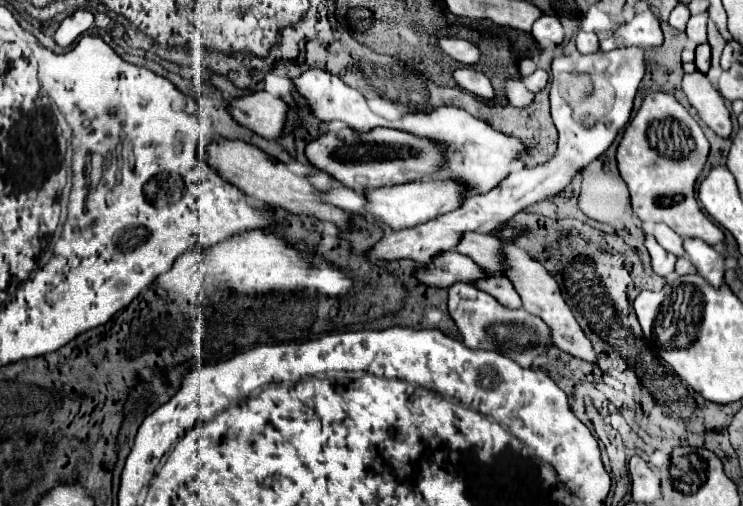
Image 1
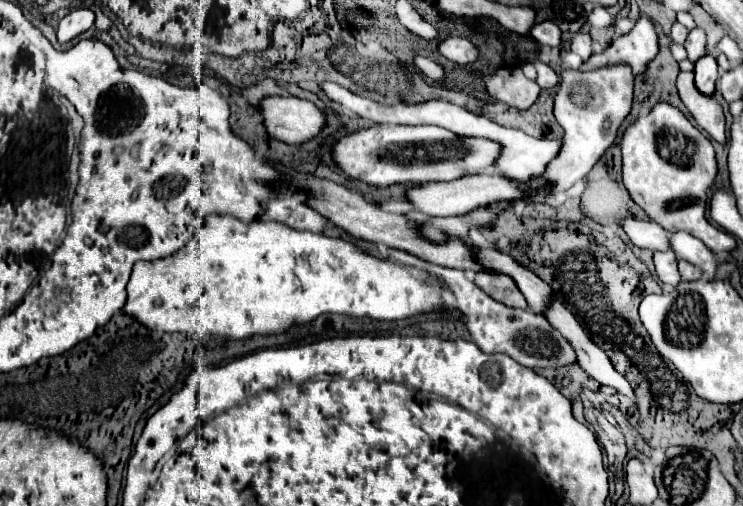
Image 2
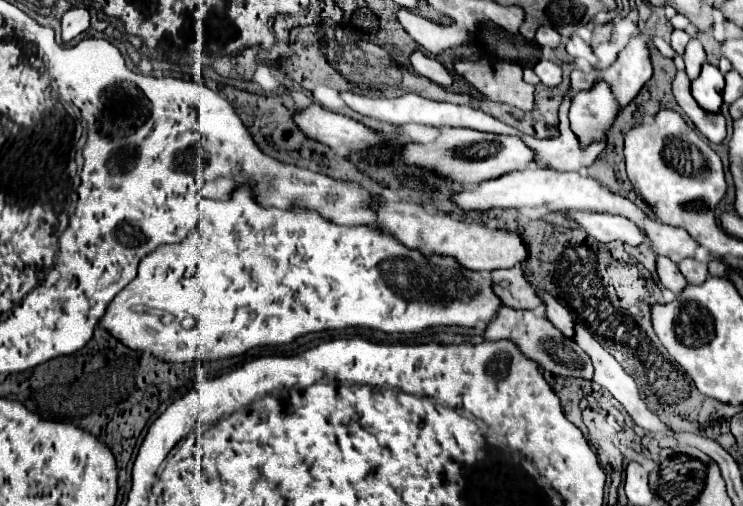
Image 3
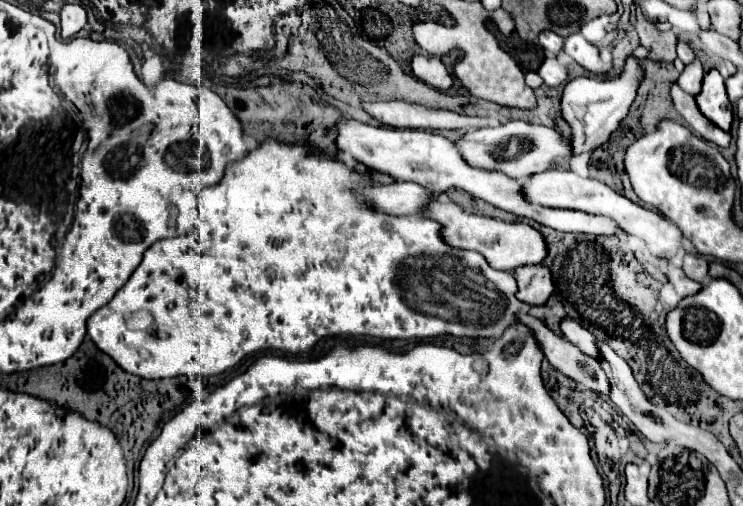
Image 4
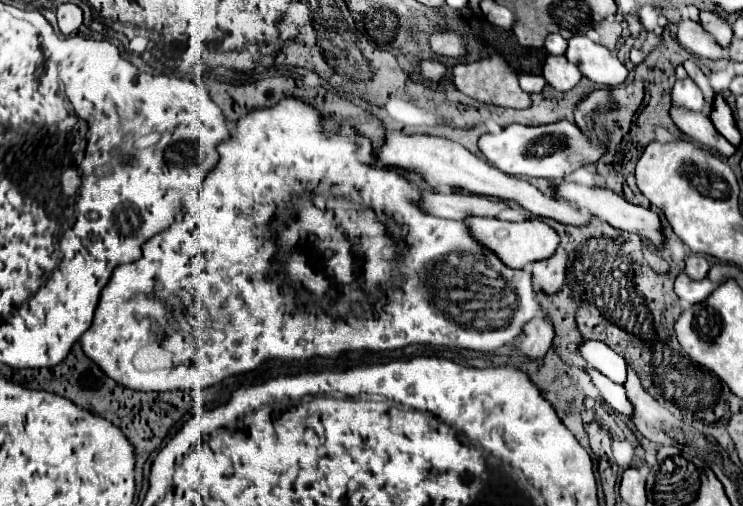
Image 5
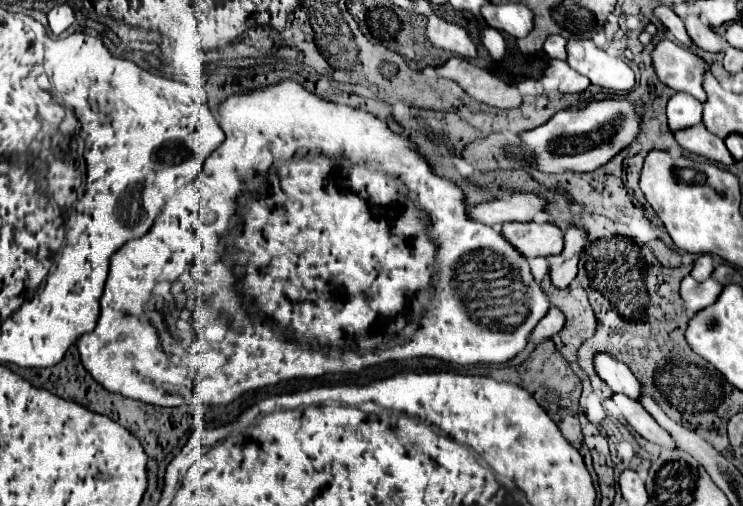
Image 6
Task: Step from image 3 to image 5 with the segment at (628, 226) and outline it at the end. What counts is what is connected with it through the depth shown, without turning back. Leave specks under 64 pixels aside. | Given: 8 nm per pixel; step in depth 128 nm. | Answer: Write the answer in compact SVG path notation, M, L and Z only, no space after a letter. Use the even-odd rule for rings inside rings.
M388 130L384 136L382 146L378 148L378 152L374 154L372 162L376 166L396 166L402 170L414 170L416 174L422 176L422 180L434 188L434 190L444 190L444 188L462 188L470 194L478 194L478 196L488 196L488 198L498 198L504 202L516 202L520 204L524 210L528 210L534 216L540 218L552 218L560 224L568 224L568 226L588 226L590 224L590 216L580 214L578 210L570 208L568 204L542 194L538 188L534 188L532 184L528 184L526 180L520 180L516 176L508 176L504 172L500 172L498 168L490 166L486 160L470 154L464 146L460 146L454 140L448 138L438 138L438 136L426 136L426 134L400 134L400 132L392 132Z

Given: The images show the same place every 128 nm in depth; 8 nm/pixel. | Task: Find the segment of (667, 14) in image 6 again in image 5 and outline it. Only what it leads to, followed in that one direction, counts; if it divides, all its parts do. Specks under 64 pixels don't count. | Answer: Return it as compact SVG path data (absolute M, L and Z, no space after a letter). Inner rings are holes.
M682 20L676 38L684 48L688 48L692 54L700 58L708 58L708 60L724 58L726 50L720 44L716 44L716 40L712 40L712 36L708 36L708 32L704 32L704 28L698 22Z

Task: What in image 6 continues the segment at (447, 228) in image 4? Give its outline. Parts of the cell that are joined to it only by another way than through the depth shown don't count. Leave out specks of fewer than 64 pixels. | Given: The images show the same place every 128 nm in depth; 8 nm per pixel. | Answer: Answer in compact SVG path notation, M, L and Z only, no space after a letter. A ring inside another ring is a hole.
M508 222L502 226L502 236L526 258L552 256L564 248L564 232L550 222Z

